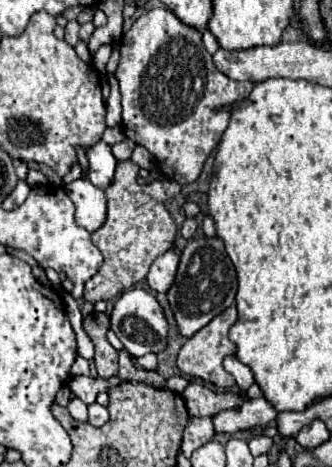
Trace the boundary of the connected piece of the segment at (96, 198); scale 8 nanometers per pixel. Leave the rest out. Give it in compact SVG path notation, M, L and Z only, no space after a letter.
M79 178L71 184L67 184L65 190L77 208L75 222L89 232L95 232L97 228L101 228L105 222L105 216L107 216L105 192L91 186L91 182L87 182L85 178Z

